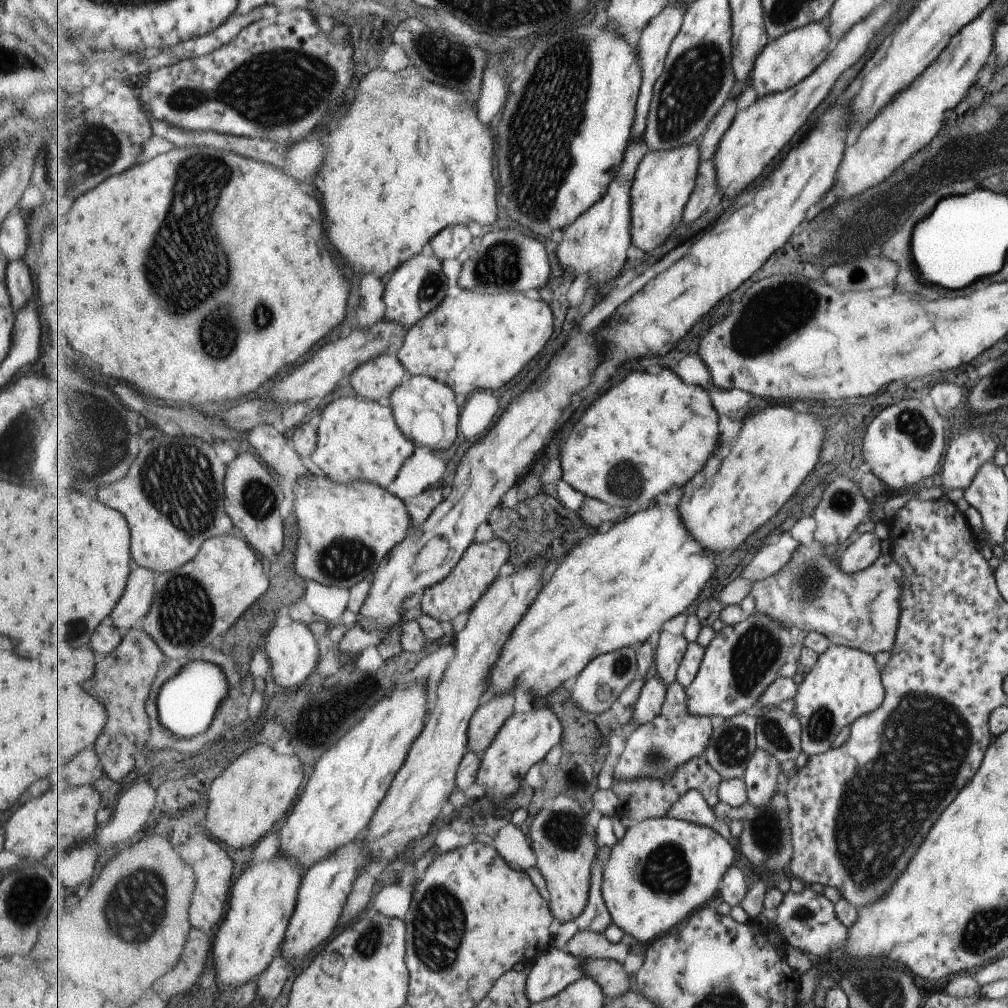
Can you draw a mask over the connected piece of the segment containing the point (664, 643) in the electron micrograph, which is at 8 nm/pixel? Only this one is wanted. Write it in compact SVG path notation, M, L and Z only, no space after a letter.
M663 631L655 652L656 676L668 686L678 680L678 670L685 658L690 642L681 635Z

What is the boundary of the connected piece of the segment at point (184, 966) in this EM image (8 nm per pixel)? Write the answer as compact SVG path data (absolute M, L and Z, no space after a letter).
M192 928L184 950L183 960L179 960L175 970L163 976L161 984L155 985L155 990L161 990L162 995L183 994L193 984L200 982L201 974L208 966L209 954L212 954L211 938L203 930Z

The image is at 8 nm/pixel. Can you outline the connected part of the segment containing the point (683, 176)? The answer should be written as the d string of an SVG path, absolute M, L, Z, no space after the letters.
M697 144L669 152L647 152L642 158L631 189L633 245L645 256L663 246L669 236L676 235L683 215L695 190L700 167L700 147Z

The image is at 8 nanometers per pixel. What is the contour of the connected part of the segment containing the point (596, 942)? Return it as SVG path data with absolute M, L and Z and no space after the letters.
M583 931L567 942L565 951L573 956L615 959L623 963L629 956L629 943L631 942L634 941L627 939L611 944L611 941L601 933Z

